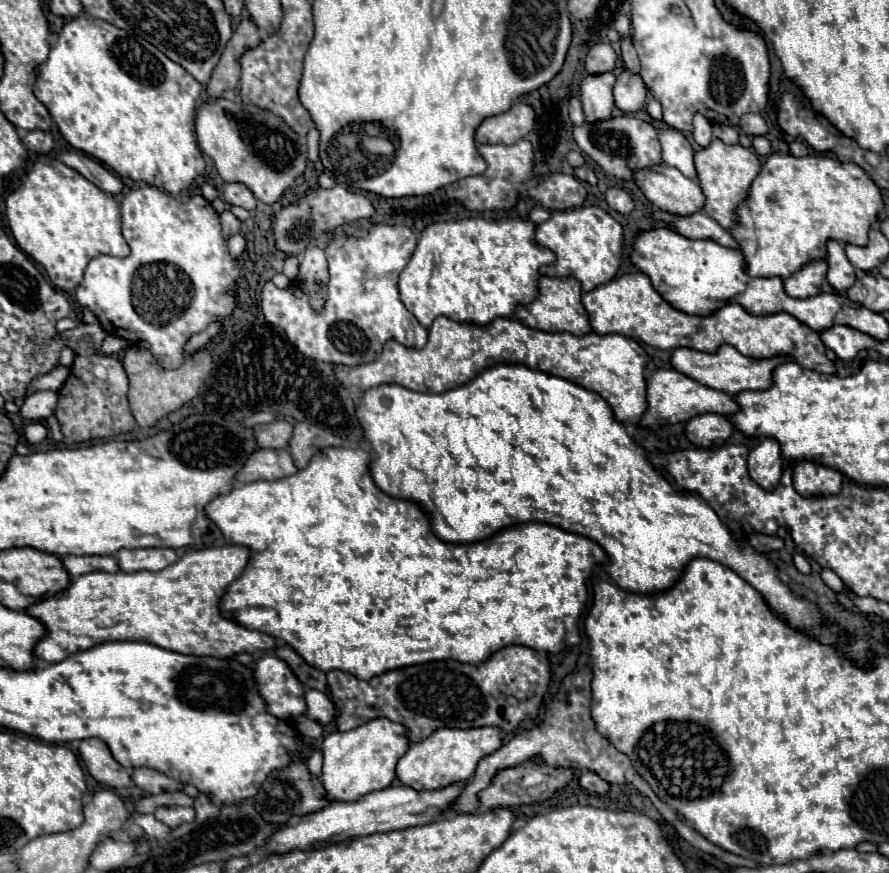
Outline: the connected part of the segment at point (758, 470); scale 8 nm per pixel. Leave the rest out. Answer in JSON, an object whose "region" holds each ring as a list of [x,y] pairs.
{"region":[[[763,439],[747,459],[749,475],[755,483],[759,483],[763,489],[771,491],[777,487],[781,473],[783,473],[783,457],[781,457],[781,445],[777,439]]]}

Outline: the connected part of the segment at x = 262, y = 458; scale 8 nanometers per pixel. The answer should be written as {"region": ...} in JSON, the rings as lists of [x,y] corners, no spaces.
{"region":[[[261,449],[249,457],[245,467],[239,471],[237,481],[253,483],[255,479],[283,479],[295,475],[297,467],[291,463],[287,449]]]}

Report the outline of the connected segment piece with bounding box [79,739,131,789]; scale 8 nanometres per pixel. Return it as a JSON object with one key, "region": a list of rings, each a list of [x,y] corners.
{"region":[[[83,739],[79,745],[79,753],[89,769],[89,773],[103,785],[111,789],[131,787],[131,775],[121,767],[109,747],[101,739]]]}

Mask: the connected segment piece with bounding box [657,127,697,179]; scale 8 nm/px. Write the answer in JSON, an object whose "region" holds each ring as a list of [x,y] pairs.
{"region":[[[673,127],[659,129],[657,133],[659,133],[661,149],[663,149],[663,153],[661,153],[663,163],[667,163],[671,167],[677,167],[685,177],[695,179],[697,171],[693,167],[693,147],[687,141],[687,137]]]}

